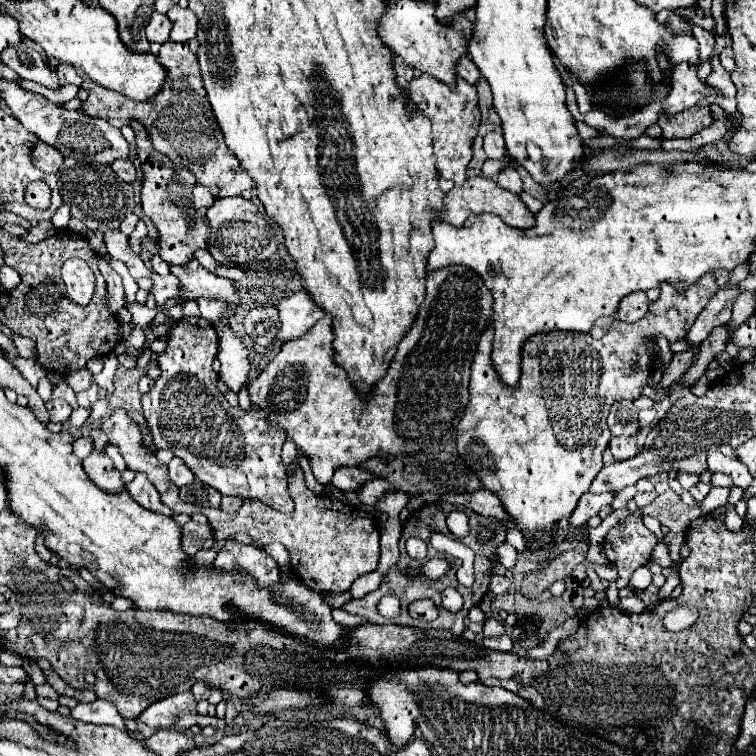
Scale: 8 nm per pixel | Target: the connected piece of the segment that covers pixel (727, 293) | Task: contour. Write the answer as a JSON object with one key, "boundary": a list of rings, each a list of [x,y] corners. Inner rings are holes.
{"boundary":[[[733,286],[733,288],[721,288],[707,304],[707,308],[697,316],[695,324],[691,326],[691,330],[687,332],[685,336],[685,342],[689,348],[699,348],[699,344],[709,336],[709,332],[715,328],[715,326],[721,326],[721,324],[727,324],[729,318],[731,318],[731,306],[733,306],[733,300],[739,296],[739,288]]]}

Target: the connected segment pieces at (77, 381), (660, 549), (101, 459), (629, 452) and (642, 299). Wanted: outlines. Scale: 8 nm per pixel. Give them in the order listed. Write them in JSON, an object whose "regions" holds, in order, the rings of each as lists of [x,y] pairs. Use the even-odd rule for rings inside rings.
{"regions":[[[[83,368],[83,370],[77,370],[77,372],[69,374],[65,380],[73,388],[73,392],[81,392],[81,390],[87,390],[91,386],[91,376],[93,374],[87,368]]],[[[661,542],[657,544],[657,548],[653,550],[653,560],[661,564],[661,568],[667,568],[671,564],[669,560],[669,550],[667,550],[667,542]]],[[[93,450],[85,460],[83,460],[83,468],[87,472],[87,476],[105,492],[121,492],[125,490],[123,482],[121,482],[121,472],[113,466],[111,458],[105,452],[97,452]]],[[[637,434],[633,436],[621,436],[621,438],[611,438],[609,448],[611,448],[615,460],[629,460],[629,458],[637,456],[637,452],[639,452]]],[[[633,292],[621,300],[617,318],[623,322],[637,322],[647,314],[647,308],[649,308],[649,300],[645,292]]]]}

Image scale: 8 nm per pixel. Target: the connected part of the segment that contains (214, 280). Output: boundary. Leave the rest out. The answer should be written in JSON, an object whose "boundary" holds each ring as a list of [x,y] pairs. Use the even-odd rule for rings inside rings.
{"boundary":[[[195,258],[183,266],[171,266],[171,274],[179,278],[179,288],[181,288],[181,292],[177,296],[179,302],[197,300],[201,296],[230,300],[231,306],[227,309],[227,314],[219,322],[215,322],[217,330],[229,326],[229,320],[237,310],[237,298],[239,298],[239,292],[237,292],[233,280],[211,274]]]}

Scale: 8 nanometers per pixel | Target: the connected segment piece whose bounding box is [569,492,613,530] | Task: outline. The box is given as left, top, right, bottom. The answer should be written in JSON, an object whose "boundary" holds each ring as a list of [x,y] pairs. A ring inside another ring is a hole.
{"boundary":[[[587,492],[585,496],[579,498],[577,510],[573,512],[573,516],[569,516],[569,526],[579,530],[587,524],[587,520],[591,516],[597,516],[597,512],[601,510],[601,506],[609,506],[613,502],[613,494],[591,494]]]}

